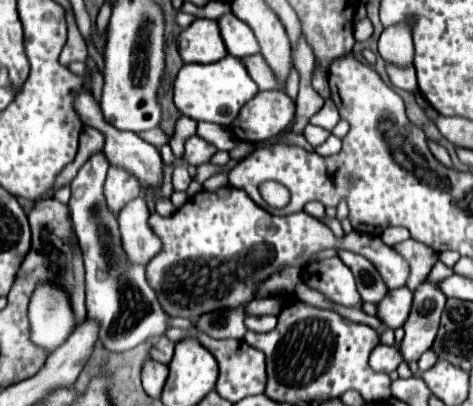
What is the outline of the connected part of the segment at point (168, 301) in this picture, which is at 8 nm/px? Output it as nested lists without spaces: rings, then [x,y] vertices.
[[[230,186],[216,192],[198,192],[168,218],[152,212],[148,226],[160,238],[162,250],[146,264],[146,280],[168,316],[198,320],[206,312],[248,304],[256,298],[262,280],[288,266],[300,268],[326,248],[350,250],[368,258],[378,268],[388,290],[402,288],[408,276],[406,260],[386,246],[380,236],[352,230],[336,238],[324,222],[306,212],[272,216],[254,204],[246,192]]]

